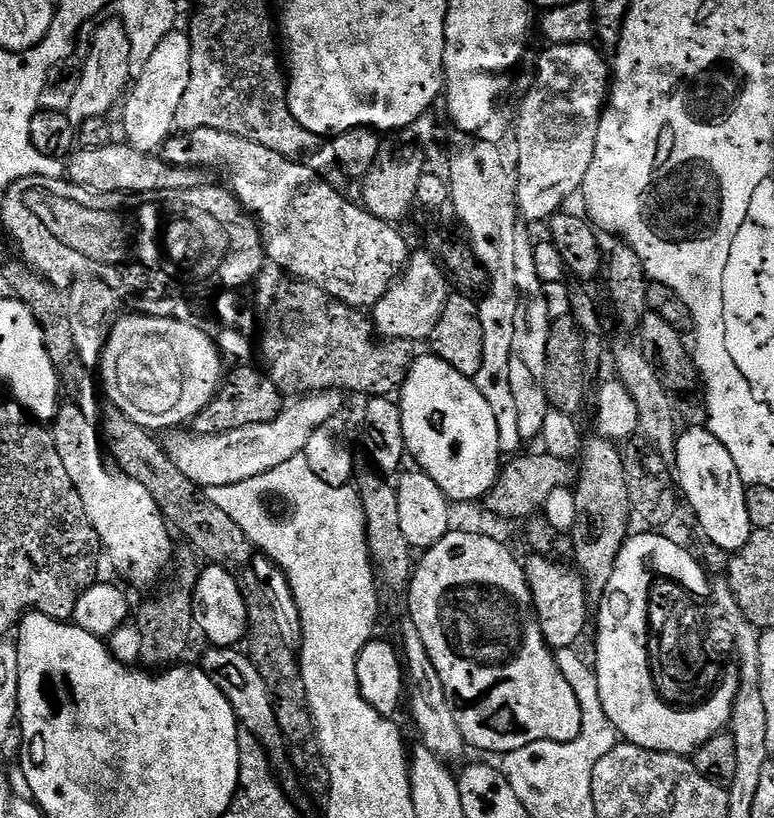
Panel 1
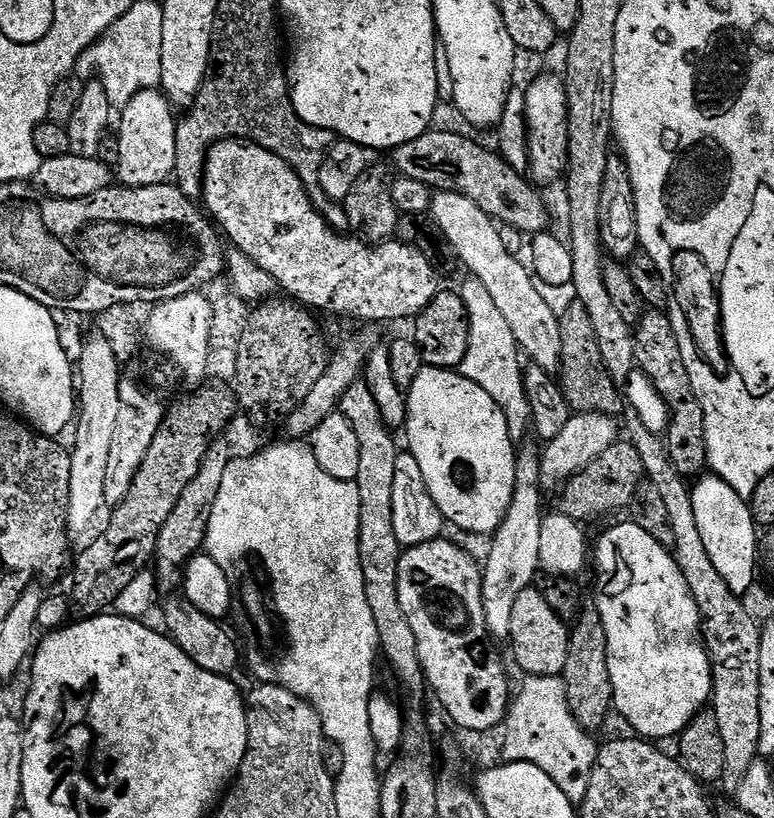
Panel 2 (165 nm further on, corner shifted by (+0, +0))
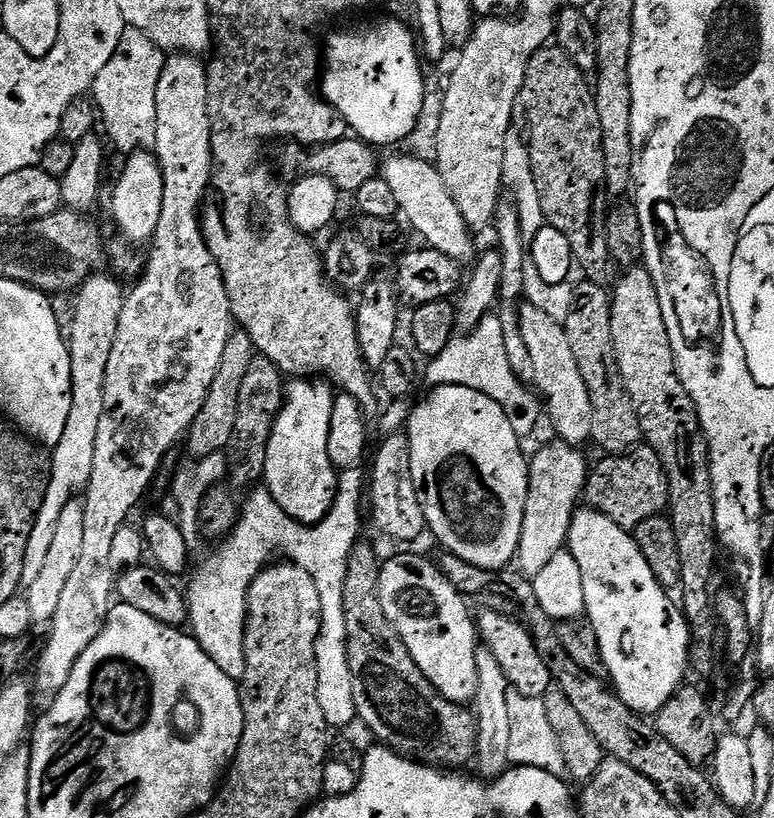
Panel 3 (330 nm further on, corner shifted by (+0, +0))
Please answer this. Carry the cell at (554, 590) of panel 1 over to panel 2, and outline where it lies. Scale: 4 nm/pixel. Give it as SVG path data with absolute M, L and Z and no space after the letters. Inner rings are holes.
M531 586L518 594L510 617L510 630L512 656L521 673L529 676L560 676L563 673L570 628L566 621L554 614L554 610L550 610L550 602L546 602L539 587Z

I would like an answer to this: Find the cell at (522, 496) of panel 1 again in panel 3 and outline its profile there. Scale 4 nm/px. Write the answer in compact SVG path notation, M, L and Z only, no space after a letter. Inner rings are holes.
M637 446L631 452L612 454L593 467L584 484L583 503L595 512L601 512L621 528L635 530L646 518L661 515L668 507L668 479L666 470L647 446Z

